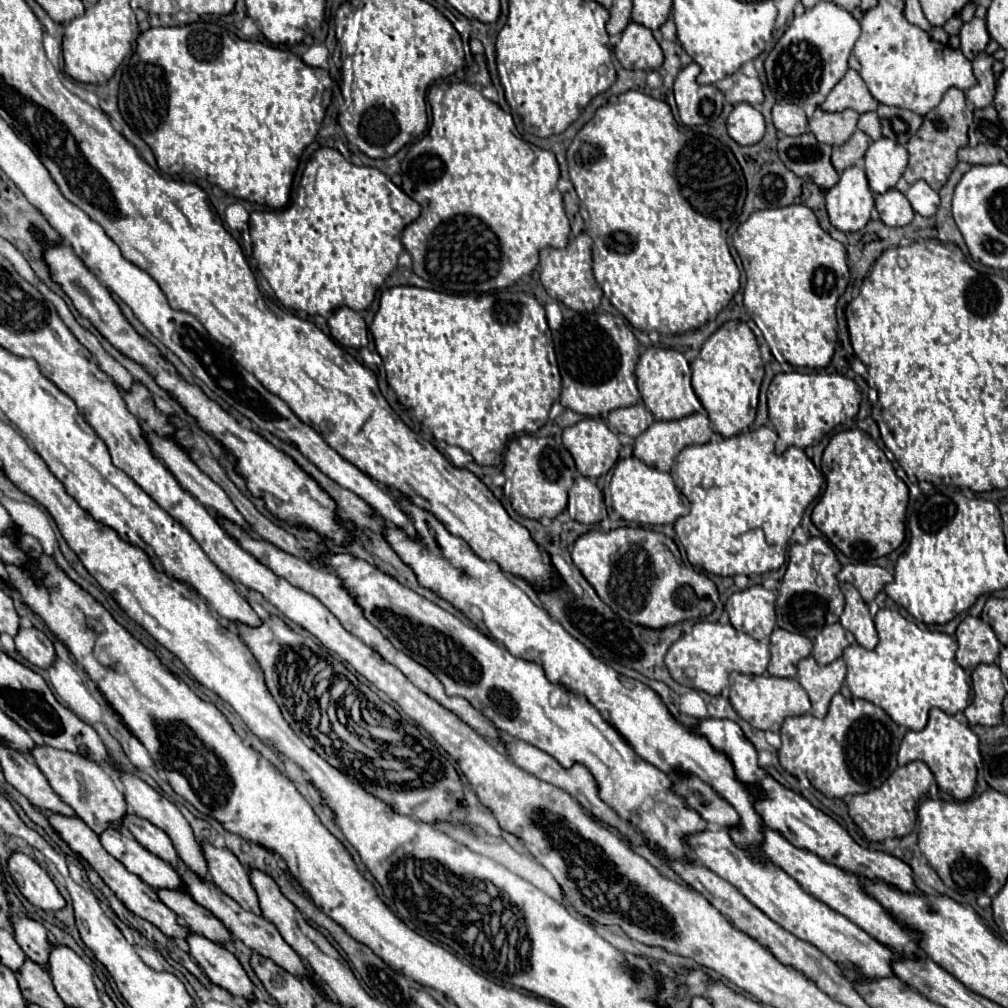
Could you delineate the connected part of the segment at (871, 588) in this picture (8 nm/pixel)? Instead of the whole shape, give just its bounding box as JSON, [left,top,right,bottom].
[838,562,894,603]

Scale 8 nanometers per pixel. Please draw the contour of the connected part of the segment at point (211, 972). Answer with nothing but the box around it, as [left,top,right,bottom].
[186,933,254,999]

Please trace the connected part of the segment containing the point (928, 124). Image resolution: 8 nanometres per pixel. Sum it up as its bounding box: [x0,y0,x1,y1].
[902,87,970,191]

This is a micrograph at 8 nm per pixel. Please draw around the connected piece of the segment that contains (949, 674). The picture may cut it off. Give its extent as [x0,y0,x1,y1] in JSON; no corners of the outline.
[844,609,970,731]

